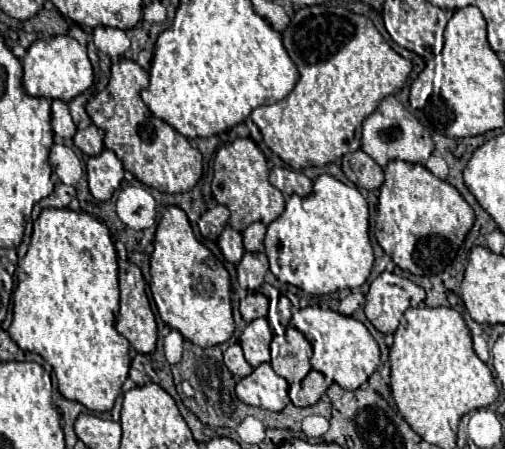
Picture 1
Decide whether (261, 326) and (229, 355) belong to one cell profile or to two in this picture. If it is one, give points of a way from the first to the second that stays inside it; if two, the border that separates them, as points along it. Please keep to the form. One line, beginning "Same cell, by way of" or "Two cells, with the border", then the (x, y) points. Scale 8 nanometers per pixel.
Two cells, with the border (239, 343), (242, 347), (244, 356), (246, 357), (248, 364), (250, 364), (250, 366), (253, 366), (254, 368)

